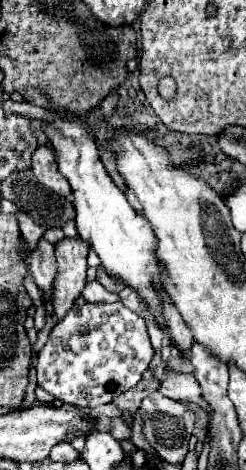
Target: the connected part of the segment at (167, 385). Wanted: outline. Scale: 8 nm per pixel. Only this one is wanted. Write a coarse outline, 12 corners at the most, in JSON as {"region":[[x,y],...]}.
{"region":[[157,353],[152,360],[160,392],[176,402],[194,402],[210,416],[192,374],[166,372]]}

